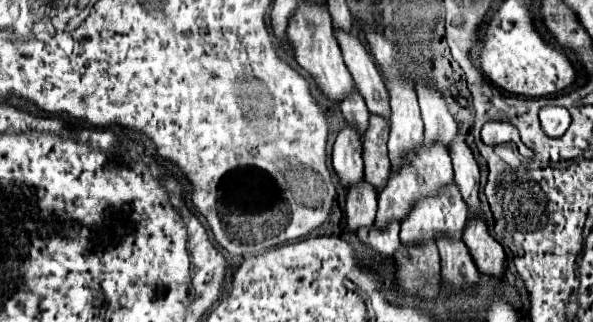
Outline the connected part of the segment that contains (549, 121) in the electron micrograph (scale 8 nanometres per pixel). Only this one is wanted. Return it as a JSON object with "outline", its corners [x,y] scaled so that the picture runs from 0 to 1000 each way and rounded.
{"outline":[[[916,335],[912,342],[912,398],[929,429],[946,429],[963,385],[963,357],[956,335]]]}

